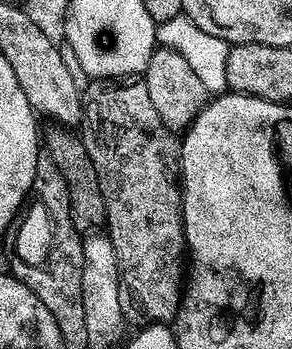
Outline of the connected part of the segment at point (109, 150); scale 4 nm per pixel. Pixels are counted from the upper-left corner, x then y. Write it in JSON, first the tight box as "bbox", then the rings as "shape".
{"bbox":[81,78,185,326],"shape":[[[95,78],[86,85],[82,93],[83,98],[83,119],[81,121],[81,139],[89,158],[93,158],[93,170],[97,170],[97,182],[101,182],[101,198],[105,198],[105,214],[107,215],[107,226],[105,235],[111,240],[113,250],[116,251],[117,262],[119,263],[120,300],[121,310],[127,322],[135,326],[146,326],[149,324],[162,324],[174,321],[179,309],[179,298],[183,295],[185,283],[185,241],[183,239],[183,215],[181,207],[183,195],[181,193],[181,180],[177,175],[179,167],[179,144],[177,136],[172,129],[161,122],[161,114],[157,114],[153,106],[153,98],[149,98],[146,79],[143,78]]]}

